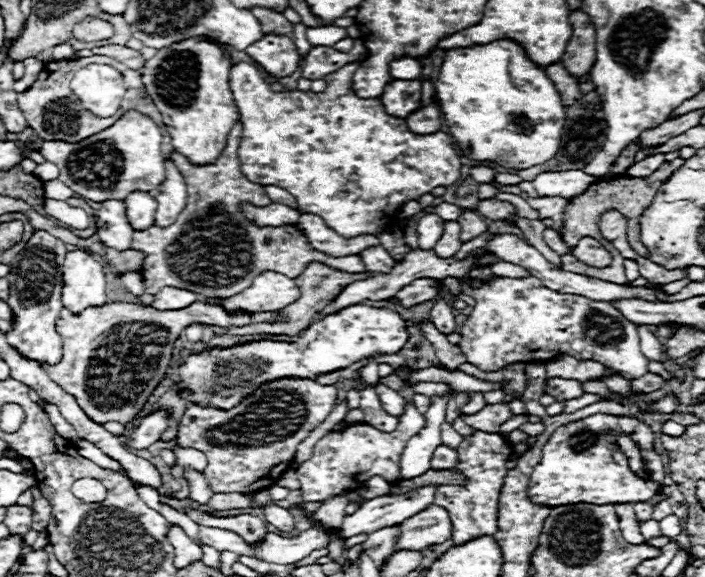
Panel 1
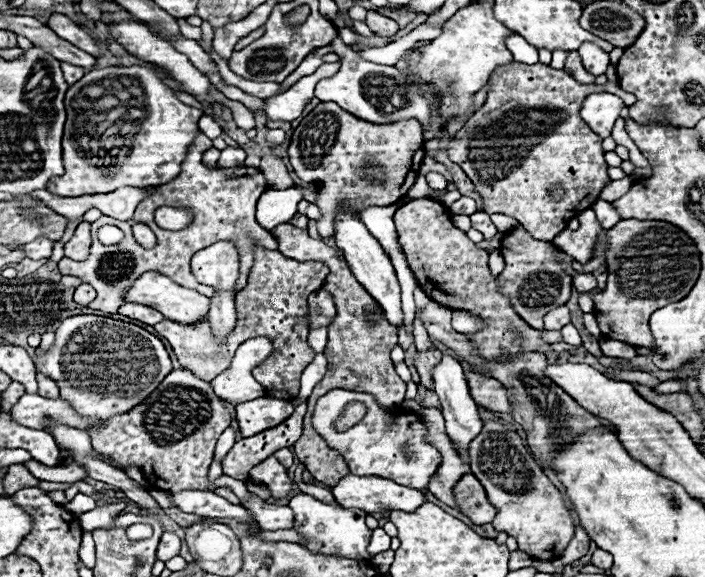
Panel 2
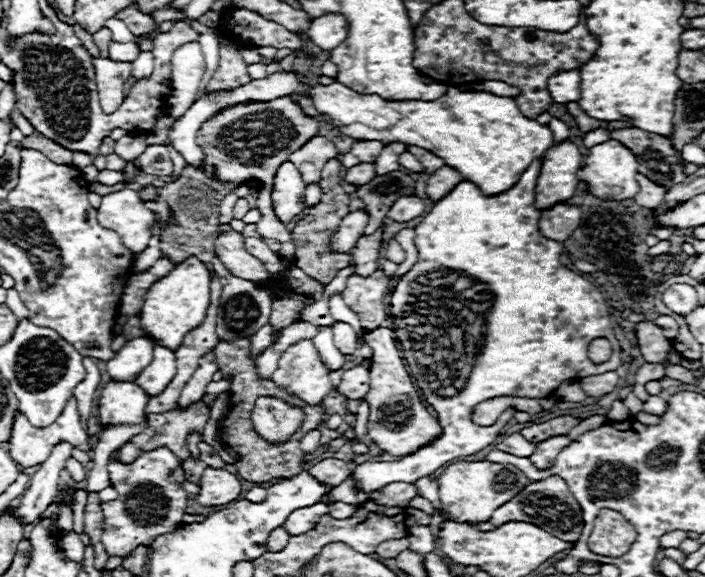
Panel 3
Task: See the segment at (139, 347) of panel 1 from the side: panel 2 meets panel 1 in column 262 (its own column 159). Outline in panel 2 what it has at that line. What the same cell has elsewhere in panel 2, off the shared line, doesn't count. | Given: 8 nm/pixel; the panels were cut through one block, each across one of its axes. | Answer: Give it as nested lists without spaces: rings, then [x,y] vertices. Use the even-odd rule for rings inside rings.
[[[126,302],[118,308],[118,314],[122,316],[128,316],[128,318],[134,318],[134,320],[140,320],[148,326],[154,326],[158,324],[164,316],[160,312],[156,312],[154,308],[148,308],[148,306],[142,306],[142,304],[132,304],[132,302]]]

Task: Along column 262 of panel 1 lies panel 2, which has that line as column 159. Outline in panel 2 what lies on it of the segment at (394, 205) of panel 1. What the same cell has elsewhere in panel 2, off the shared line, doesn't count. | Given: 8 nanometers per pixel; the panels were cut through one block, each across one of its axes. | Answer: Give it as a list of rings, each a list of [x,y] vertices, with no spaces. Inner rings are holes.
[[[112,66],[112,68],[100,68],[100,70],[88,72],[68,88],[66,114],[68,116],[66,116],[64,138],[62,138],[64,174],[50,178],[46,186],[50,194],[62,196],[62,198],[108,194],[124,186],[150,188],[150,186],[160,186],[174,180],[180,174],[180,164],[186,158],[190,144],[200,132],[198,120],[202,116],[198,108],[182,104],[152,68],[142,68],[142,66],[128,66],[128,68]],[[94,84],[102,88],[96,100],[94,100]],[[116,106],[126,106],[126,112],[118,118],[108,118],[110,110]]]

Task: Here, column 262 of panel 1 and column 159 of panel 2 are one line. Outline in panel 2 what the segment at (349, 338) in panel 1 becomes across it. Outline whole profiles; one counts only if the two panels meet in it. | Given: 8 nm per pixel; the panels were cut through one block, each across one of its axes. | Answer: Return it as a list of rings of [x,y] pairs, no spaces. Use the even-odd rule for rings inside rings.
[[[70,316],[62,320],[56,330],[54,348],[44,356],[36,356],[36,368],[46,372],[46,376],[54,376],[60,386],[60,396],[66,396],[82,412],[82,416],[90,416],[92,420],[104,420],[106,416],[114,416],[118,412],[128,412],[134,404],[140,404],[146,396],[158,388],[158,384],[172,372],[172,360],[164,348],[164,344],[150,332],[140,326],[126,324],[120,320],[104,318],[104,316]]]

